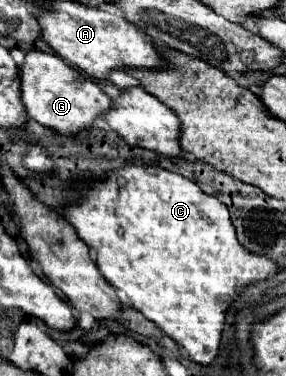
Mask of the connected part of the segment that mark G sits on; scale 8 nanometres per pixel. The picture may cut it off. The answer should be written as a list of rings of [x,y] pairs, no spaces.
[[[37,49],[25,53],[25,61],[19,67],[19,81],[21,101],[25,105],[27,115],[37,123],[51,127],[59,133],[79,133],[83,129],[93,127],[95,119],[99,119],[111,103],[111,99],[99,89],[95,81],[81,75],[59,55]]]

